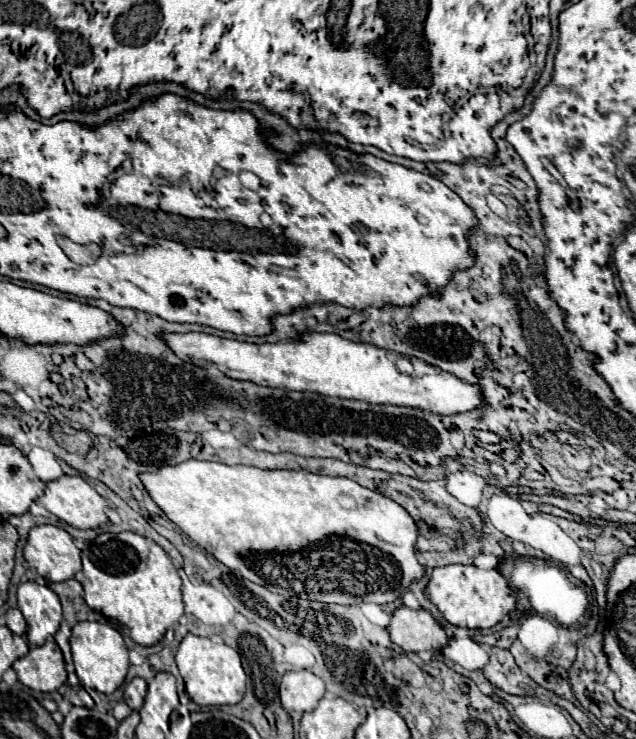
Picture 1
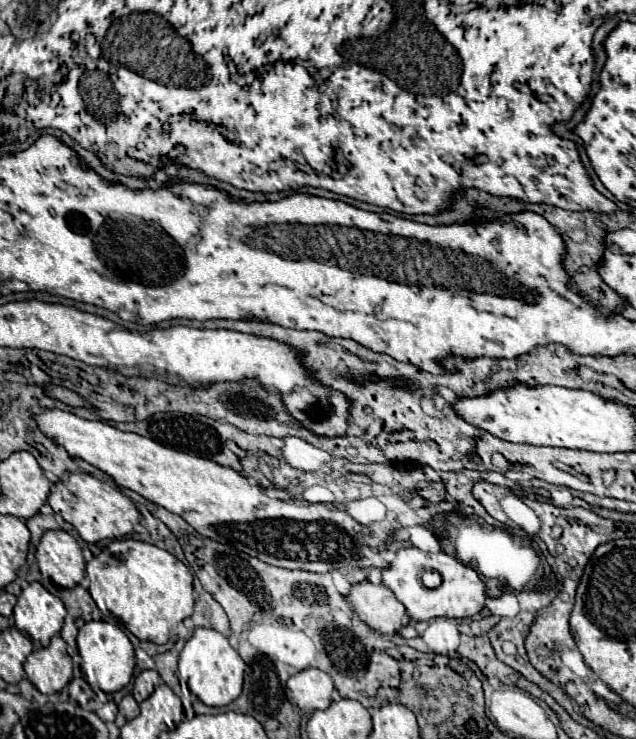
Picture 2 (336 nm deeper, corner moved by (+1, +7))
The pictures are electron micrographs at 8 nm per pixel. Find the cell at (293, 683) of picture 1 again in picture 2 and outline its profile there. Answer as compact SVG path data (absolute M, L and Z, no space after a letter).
M303 669L289 677L287 687L291 691L293 703L303 711L327 709L331 705L333 681L321 669Z

